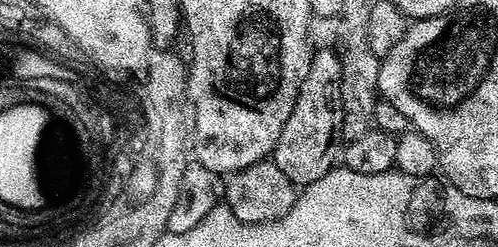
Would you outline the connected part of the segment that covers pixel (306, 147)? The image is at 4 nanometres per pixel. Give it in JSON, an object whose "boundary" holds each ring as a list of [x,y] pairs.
{"boundary":[[[334,49],[315,50],[310,57],[308,77],[304,77],[304,85],[300,85],[296,105],[292,105],[292,113],[280,133],[280,141],[276,141],[274,146],[272,162],[295,185],[320,181],[324,173],[336,166],[340,151],[334,145],[337,141],[339,143],[341,134],[341,57]]]}

